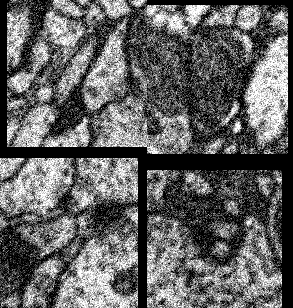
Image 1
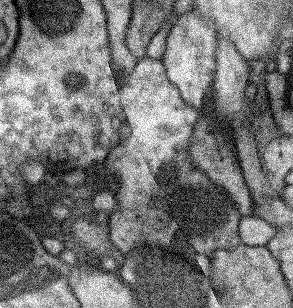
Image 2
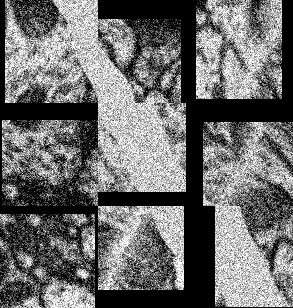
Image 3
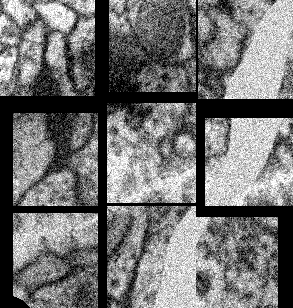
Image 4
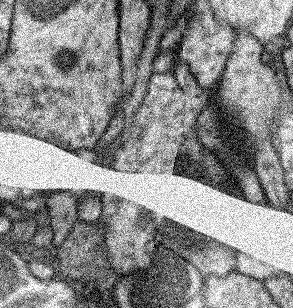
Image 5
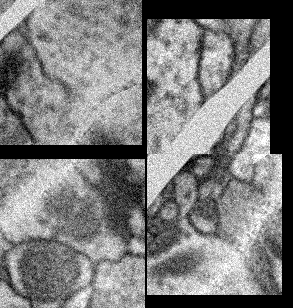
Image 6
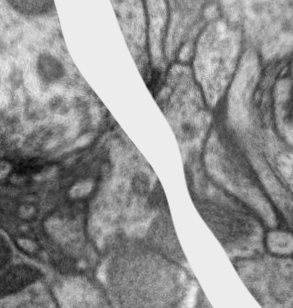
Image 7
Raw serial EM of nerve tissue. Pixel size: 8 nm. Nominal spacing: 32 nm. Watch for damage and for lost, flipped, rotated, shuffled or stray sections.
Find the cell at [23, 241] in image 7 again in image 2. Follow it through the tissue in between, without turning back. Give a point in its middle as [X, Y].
[54, 245]

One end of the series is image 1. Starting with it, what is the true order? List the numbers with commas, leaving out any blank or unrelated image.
1, 3, 2, 7, 4, 5, 6

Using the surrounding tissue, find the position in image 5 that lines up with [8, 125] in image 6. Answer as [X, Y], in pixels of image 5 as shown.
[174, 102]

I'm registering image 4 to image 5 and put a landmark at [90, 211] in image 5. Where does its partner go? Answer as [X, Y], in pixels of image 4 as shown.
[186, 145]

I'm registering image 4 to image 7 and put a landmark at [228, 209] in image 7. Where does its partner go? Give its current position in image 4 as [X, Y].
[81, 66]

